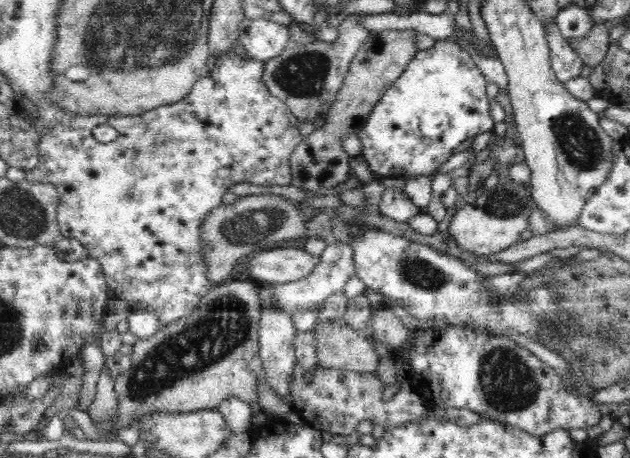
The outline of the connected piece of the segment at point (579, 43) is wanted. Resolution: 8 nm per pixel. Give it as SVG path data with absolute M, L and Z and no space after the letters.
M611 20L605 23L594 25L594 29L589 31L587 37L583 39L569 39L567 42L571 44L571 48L575 53L579 54L579 58L583 60L584 65L588 67L595 67L599 65L608 51L610 45L609 31L614 27Z

